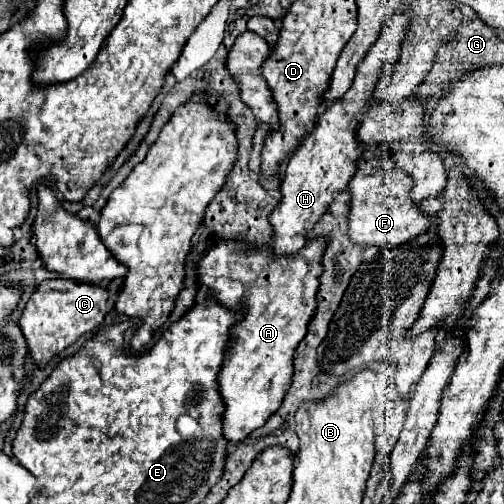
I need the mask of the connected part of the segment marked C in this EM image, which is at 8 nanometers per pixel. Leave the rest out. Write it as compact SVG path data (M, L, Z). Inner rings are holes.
M44 280L26 302L18 326L28 342L28 354L38 368L44 368L50 358L74 344L82 334L92 332L104 322L108 308L108 290L96 284L78 284L74 280Z

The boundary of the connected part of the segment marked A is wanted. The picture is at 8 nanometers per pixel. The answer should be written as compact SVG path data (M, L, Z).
M226 240L212 246L198 262L198 284L206 286L222 306L244 312L244 318L230 330L230 348L218 374L224 402L222 434L230 444L240 444L252 430L264 426L290 388L292 356L316 310L324 246L322 240L312 240L294 256L274 258L272 252Z

